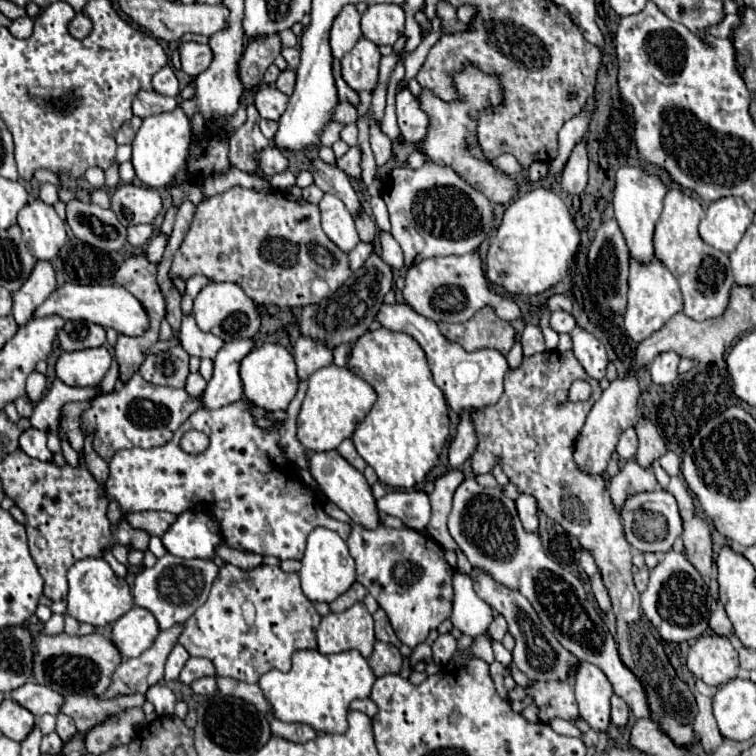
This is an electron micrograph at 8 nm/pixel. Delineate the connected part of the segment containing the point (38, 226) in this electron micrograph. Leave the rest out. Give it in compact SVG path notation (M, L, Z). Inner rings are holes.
M31 199L21 211L17 219L27 249L37 259L53 259L57 257L59 249L67 241L65 221L59 219L53 205L43 203L41 199Z

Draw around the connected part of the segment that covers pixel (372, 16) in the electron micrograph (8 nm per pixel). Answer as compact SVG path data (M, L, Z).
M369 5L361 17L363 35L375 45L393 45L405 29L405 11L399 5Z

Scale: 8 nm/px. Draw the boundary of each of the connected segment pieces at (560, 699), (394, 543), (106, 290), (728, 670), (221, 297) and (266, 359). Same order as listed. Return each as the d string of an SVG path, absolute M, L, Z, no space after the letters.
M577 665L571 667L571 675L567 675L563 683L533 681L531 685L523 687L525 695L533 699L535 707L539 709L539 721L549 723L551 719L565 719L573 723L579 717L575 701L575 675Z
M353 525L347 545L357 563L357 581L369 589L379 607L387 613L403 645L415 649L427 639L431 629L437 629L451 617L451 579L457 561L453 551L445 551L437 541L427 539L409 527L377 527L375 531L369 531Z
M65 283L57 287L43 305L35 309L33 319L43 319L47 315L59 315L63 319L83 319L103 327L113 327L125 335L141 335L147 329L147 315L141 303L123 287L119 285L79 285L79 283Z
M701 635L689 649L687 667L707 685L725 685L737 677L737 651L727 637Z
M209 283L205 285L199 295L195 297L193 307L195 321L199 329L211 331L213 335L225 339L225 341L237 341L237 339L249 339L259 331L261 319L257 313L257 305L237 283Z
M261 343L241 361L241 381L245 397L253 405L263 407L267 411L287 409L289 401L297 393L297 383L299 383L293 355L279 343Z

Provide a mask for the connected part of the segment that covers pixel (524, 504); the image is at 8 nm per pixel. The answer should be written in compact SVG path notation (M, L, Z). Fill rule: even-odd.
M519 495L519 499L515 501L517 503L517 511L519 511L519 517L521 517L521 523L527 531L537 531L539 527L539 519L537 519L537 499L531 497L531 495Z

